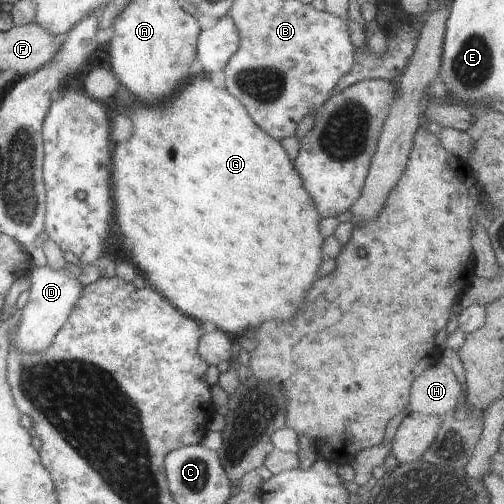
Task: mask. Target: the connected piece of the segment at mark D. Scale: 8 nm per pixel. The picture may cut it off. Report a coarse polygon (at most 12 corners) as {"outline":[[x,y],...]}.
{"outline":[[36,267],[19,311],[19,353],[46,350],[84,288],[76,276]]}

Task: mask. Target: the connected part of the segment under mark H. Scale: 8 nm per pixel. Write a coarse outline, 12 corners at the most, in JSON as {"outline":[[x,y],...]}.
{"outline":[[437,362],[411,384],[406,412],[443,418],[461,376]]}

